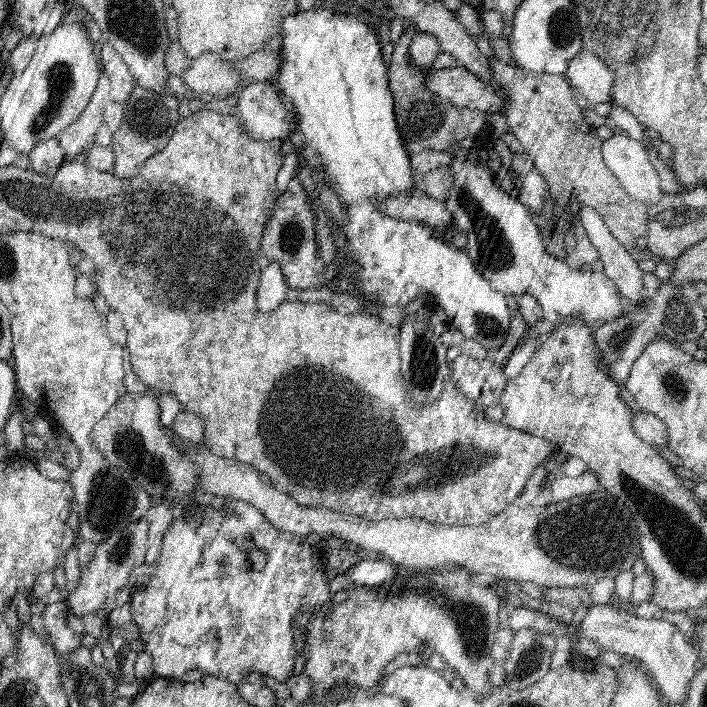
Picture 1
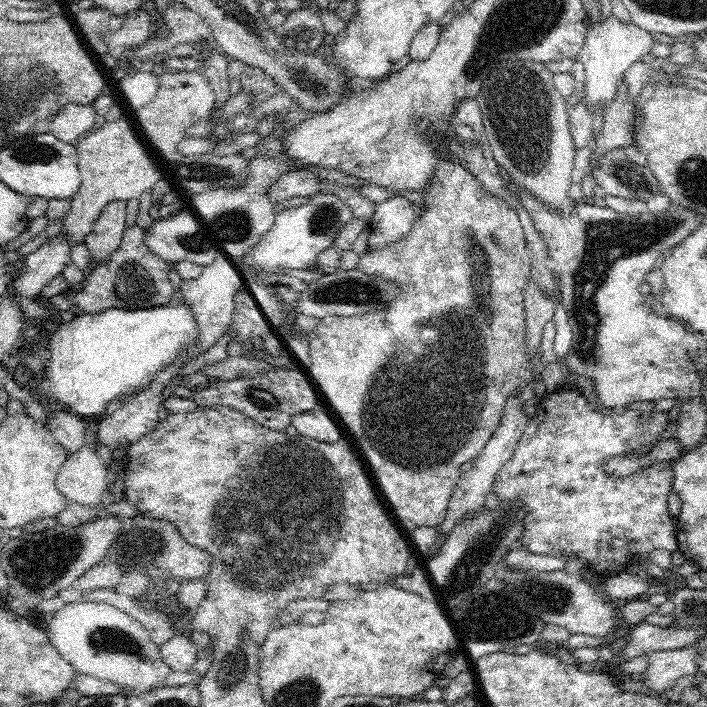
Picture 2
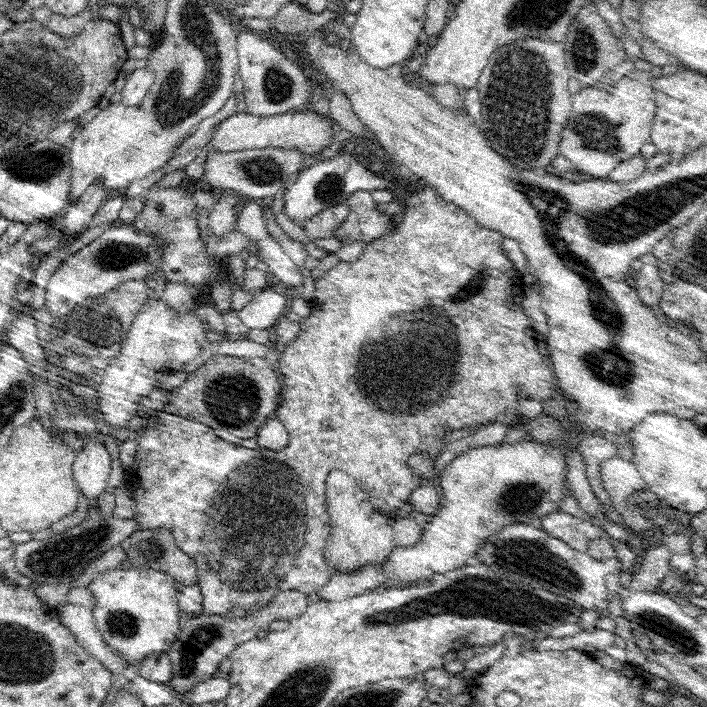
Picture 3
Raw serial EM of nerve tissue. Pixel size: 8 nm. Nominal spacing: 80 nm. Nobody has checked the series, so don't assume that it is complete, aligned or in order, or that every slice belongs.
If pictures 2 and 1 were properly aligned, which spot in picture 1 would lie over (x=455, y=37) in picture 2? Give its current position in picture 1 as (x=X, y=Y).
(x=663, y=465)

